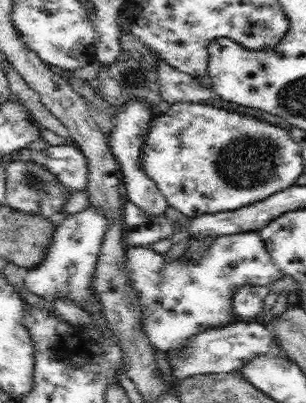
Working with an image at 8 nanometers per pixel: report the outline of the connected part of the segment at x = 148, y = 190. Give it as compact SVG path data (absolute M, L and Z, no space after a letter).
M127 101L117 108L113 118L113 124L108 131L108 142L110 150L118 161L122 176L124 176L124 186L128 194L128 200L139 206L147 215L165 215L169 206L167 199L157 188L157 183L153 182L142 170L142 149L145 145L145 136L155 110L143 101Z

